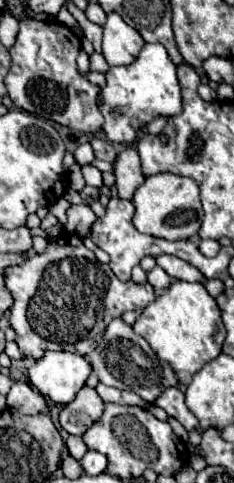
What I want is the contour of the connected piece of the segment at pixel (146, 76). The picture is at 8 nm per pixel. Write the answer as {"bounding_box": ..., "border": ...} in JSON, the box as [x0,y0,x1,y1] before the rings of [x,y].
{"bounding_box":[100,44,182,144],"border":[[[144,44],[138,58],[130,66],[116,66],[106,72],[106,86],[100,96],[104,132],[110,142],[130,144],[138,138],[144,124],[152,122],[156,116],[176,116],[182,112],[180,84],[176,78],[176,66],[168,60],[166,48],[162,44]]]}

